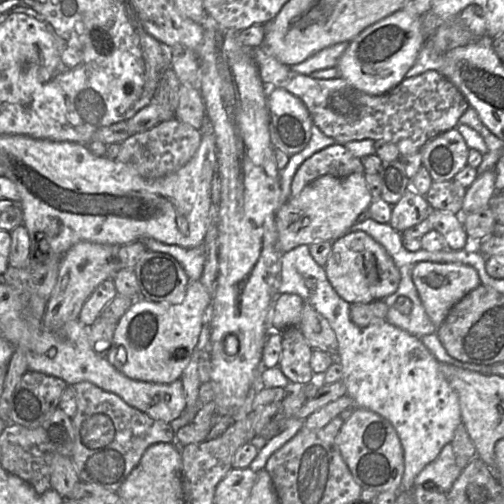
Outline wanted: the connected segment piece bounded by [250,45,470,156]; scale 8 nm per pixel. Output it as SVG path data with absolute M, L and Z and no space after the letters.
M263 45L250 50L263 83L269 88L283 88L298 97L308 109L313 124L326 136L333 138L337 144L345 145L348 142L363 139L383 140L395 144L400 156L410 155L420 152L431 139L441 133L457 128L459 118L470 106L458 88L435 70L426 71L415 77L404 78L390 91L372 96L354 88L343 78L322 80L297 73L269 54Z

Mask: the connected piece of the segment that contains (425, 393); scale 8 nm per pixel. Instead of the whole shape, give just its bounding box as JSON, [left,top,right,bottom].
[275,245,462,491]

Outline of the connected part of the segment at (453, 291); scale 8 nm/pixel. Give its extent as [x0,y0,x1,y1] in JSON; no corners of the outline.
[412,262,481,328]

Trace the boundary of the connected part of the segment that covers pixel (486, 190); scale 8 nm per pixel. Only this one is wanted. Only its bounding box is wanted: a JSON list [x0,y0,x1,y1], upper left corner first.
[461,169,497,215]

